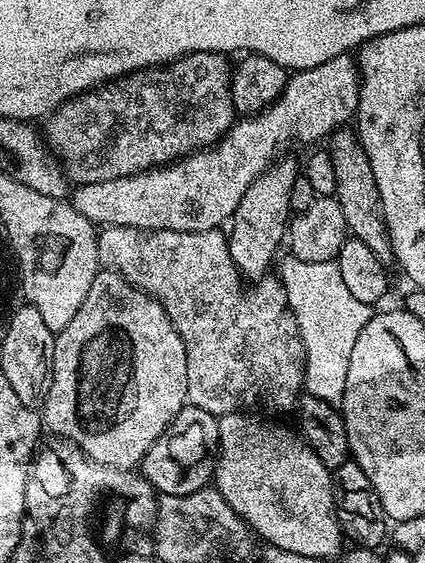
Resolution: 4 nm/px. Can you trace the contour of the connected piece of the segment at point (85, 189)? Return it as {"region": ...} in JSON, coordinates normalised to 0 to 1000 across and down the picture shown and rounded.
{"region":[[[826,92],[800,94],[786,105],[767,105],[767,112],[748,112],[748,119],[708,123],[689,128],[678,139],[673,155],[659,174],[614,201],[576,206],[558,213],[529,243],[506,258],[447,272],[407,286],[400,293],[379,293],[372,300],[353,300],[346,307],[318,307],[304,314],[259,318],[240,325],[202,325],[179,329],[165,343],[165,361],[184,382],[228,403],[249,400],[294,400],[308,407],[398,407],[431,414],[473,414],[496,407],[518,407],[544,387],[560,368],[569,346],[579,346],[579,332],[607,318],[661,277],[659,258],[675,250],[753,250],[779,245],[793,229],[816,224],[838,206],[838,192],[847,181],[847,117]]]}

